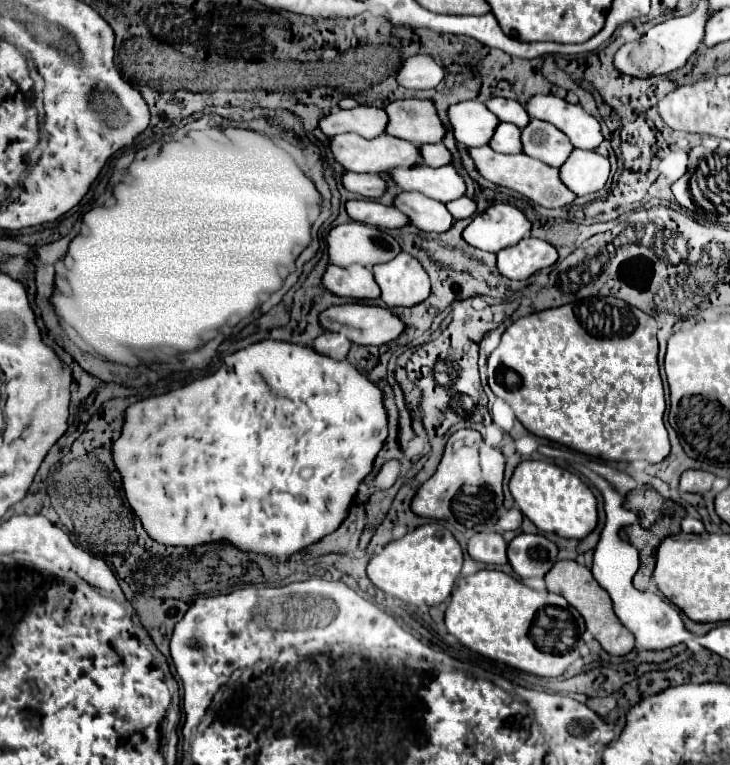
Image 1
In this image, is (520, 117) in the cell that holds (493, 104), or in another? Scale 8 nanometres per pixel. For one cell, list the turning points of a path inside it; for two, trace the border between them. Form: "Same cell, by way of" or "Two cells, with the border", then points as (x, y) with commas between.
Same cell, by way of (507, 112)

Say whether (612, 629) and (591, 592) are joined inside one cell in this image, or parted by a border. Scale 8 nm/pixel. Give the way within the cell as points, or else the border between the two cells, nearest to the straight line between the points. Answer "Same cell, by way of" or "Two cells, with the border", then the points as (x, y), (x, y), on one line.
Same cell, by way of (599, 611)

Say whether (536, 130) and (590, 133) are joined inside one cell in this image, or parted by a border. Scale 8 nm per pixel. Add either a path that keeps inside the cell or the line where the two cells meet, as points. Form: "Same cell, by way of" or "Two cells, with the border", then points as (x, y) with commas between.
Two cells, with the border (532, 118), (550, 123), (552, 126), (563, 131), (574, 148)

